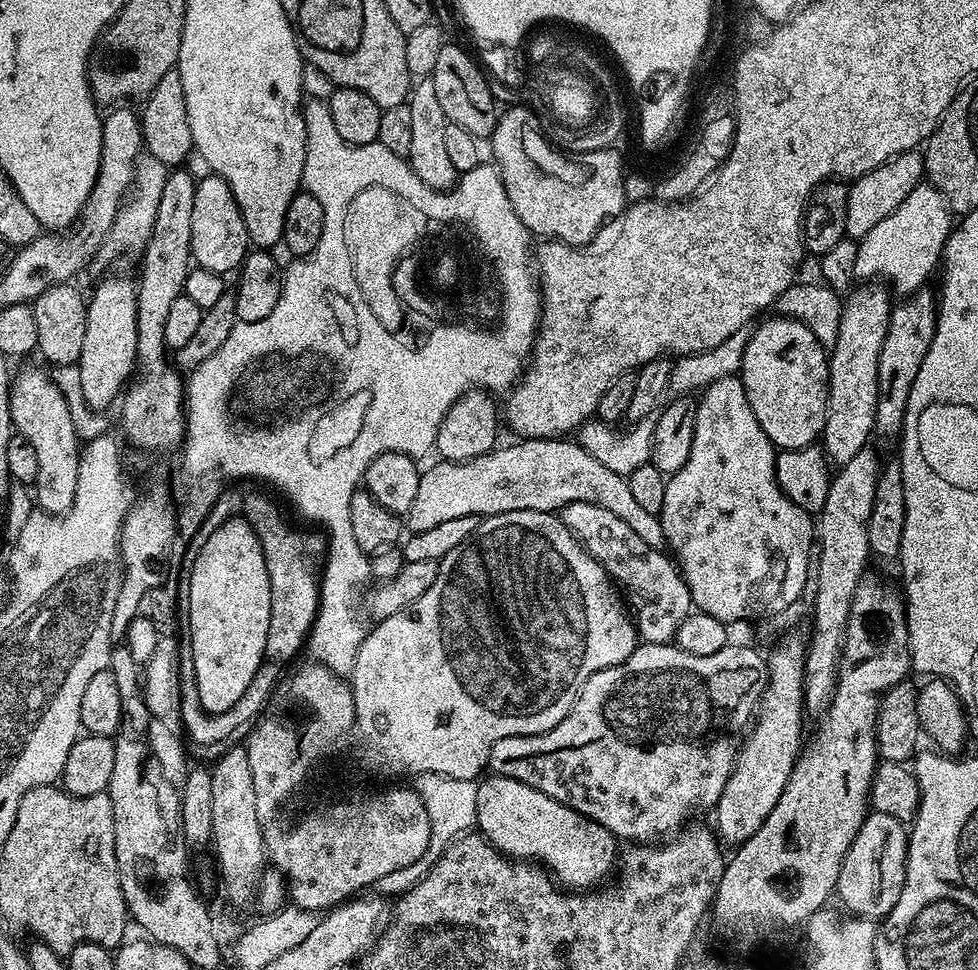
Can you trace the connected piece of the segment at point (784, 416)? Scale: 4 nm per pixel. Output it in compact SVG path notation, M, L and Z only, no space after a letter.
M773 315L773 320L764 321L755 327L745 348L738 375L744 384L750 410L758 418L758 426L771 439L777 449L807 448L821 439L824 430L824 415L828 409L828 356L815 334L802 321L789 316Z

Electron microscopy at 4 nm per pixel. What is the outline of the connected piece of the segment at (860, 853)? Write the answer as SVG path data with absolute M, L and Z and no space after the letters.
M871 811L865 816L839 871L837 897L849 913L873 920L883 919L894 908L905 885L909 833L905 823L888 814Z

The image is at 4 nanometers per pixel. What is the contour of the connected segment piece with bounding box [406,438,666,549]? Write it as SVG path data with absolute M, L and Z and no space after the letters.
M524 438L520 444L512 444L509 448L497 446L485 456L479 456L473 460L461 460L459 462L436 462L433 468L424 468L420 473L418 482L418 494L414 497L414 506L406 514L406 528L409 533L430 530L433 526L438 526L441 522L447 522L453 518L463 516L479 516L487 518L496 516L500 512L521 512L530 510L531 512L551 512L565 508L574 502L594 502L606 506L618 518L624 522L640 538L646 542L646 546L654 546L663 549L666 544L666 537L659 516L648 513L648 511L634 498L634 493L630 491L627 479L619 476L614 470L602 466L598 458L594 458L585 448L572 438L553 438L542 440L539 438Z

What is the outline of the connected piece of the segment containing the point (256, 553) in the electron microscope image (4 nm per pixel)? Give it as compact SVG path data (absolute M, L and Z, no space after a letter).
M229 518L206 538L202 550L196 553L192 569L190 570L190 590L189 590L189 637L192 639L193 648L193 668L194 678L196 679L196 689L198 698L202 706L210 713L225 712L234 706L246 694L250 682L254 682L254 674L258 674L258 666L264 660L264 651L266 650L266 638L270 634L270 577L266 570L266 560L263 557L262 546L259 544L259 538L251 525L243 518Z

